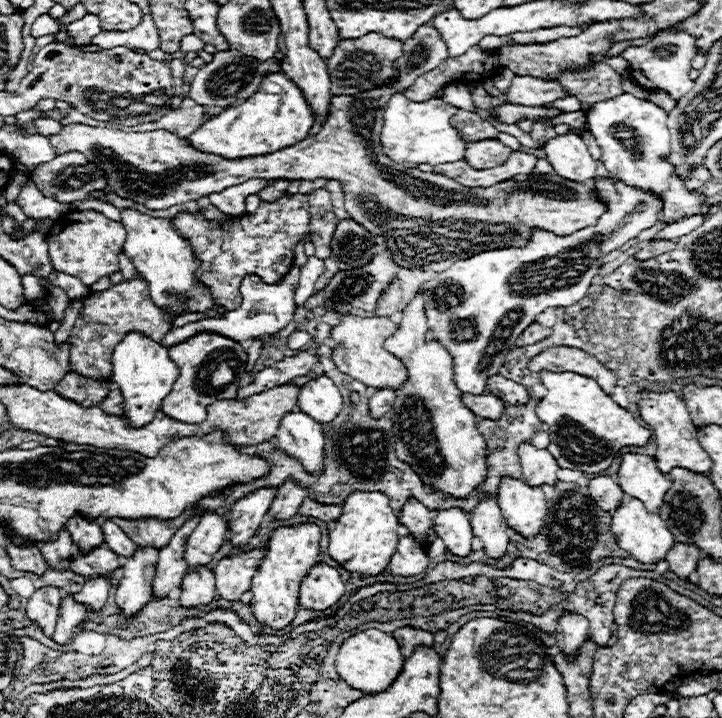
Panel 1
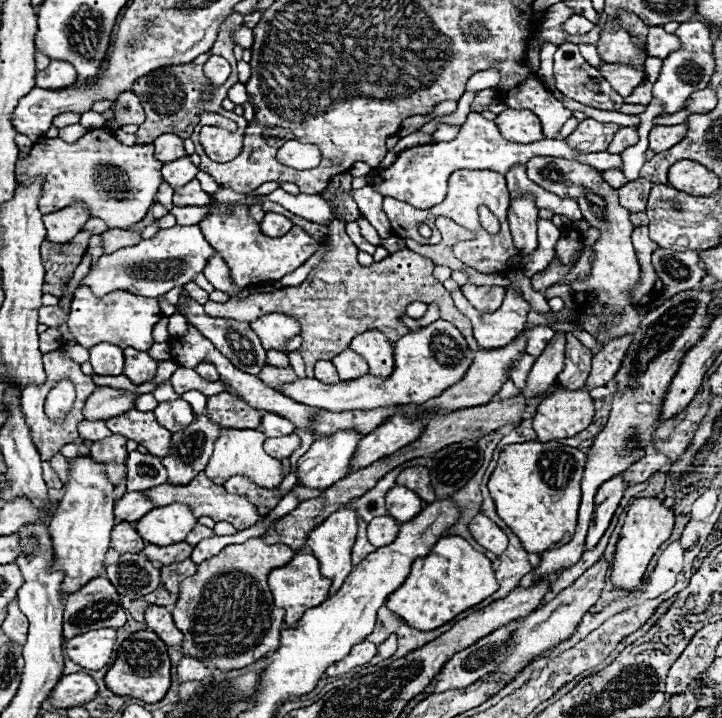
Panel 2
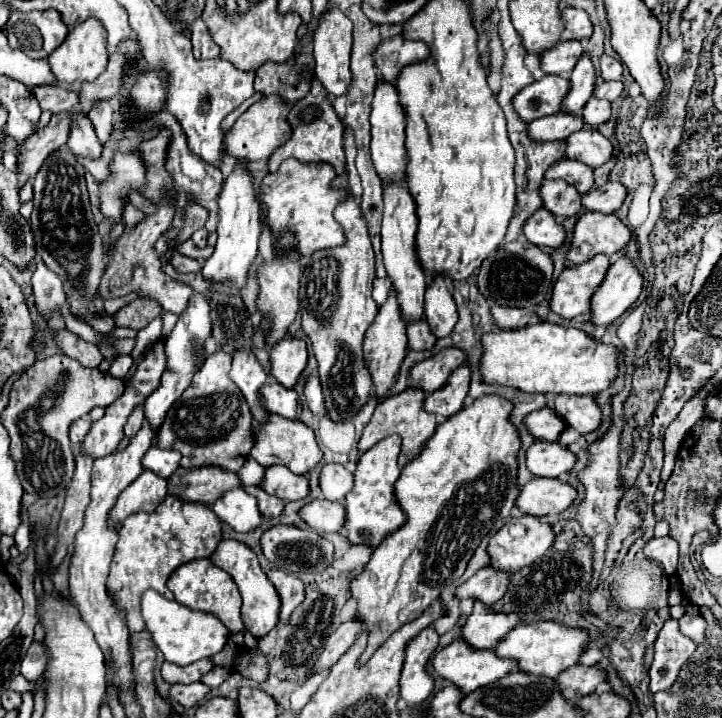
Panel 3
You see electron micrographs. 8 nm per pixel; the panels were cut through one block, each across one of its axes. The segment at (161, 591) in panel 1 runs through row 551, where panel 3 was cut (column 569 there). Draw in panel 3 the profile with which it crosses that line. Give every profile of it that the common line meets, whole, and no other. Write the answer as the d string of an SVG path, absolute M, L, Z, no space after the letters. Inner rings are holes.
M562 160L556 162L546 170L546 180L566 180L570 186L574 186L580 194L588 194L594 188L594 176L592 168L578 162L578 160Z

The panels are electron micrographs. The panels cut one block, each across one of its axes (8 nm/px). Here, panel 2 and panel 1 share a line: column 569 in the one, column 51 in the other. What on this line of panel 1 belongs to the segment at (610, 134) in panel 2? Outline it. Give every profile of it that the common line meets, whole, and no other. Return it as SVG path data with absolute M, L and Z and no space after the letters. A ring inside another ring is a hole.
M430 24L420 26L414 38L402 44L402 56L392 66L398 72L398 78L394 82L386 82L382 86L358 92L354 96L332 96L330 116L326 122L322 122L322 130L316 136L308 136L306 140L286 150L278 150L274 154L266 154L258 158L226 160L216 154L206 154L206 152L194 150L184 140L176 138L174 134L166 130L122 132L122 130L112 130L112 128L92 128L86 124L66 124L62 126L60 134L50 136L50 142L54 142L54 148L58 150L58 154L64 154L66 150L84 154L104 174L108 190L112 190L120 198L138 202L150 210L166 210L174 204L192 202L202 196L210 196L230 186L248 182L252 178L338 180L344 190L344 206L350 218L358 222L362 228L366 228L368 232L382 236L386 240L386 246L392 248L390 254L394 262L408 270L444 272L454 262L466 260L480 252L488 252L496 248L510 248L510 246L524 248L530 240L532 228L540 228L556 236L568 236L586 226L594 226L598 218L606 212L606 204L596 198L594 190L586 188L580 182L570 182L566 178L552 176L552 174L522 174L522 176L518 174L518 178L510 178L508 182L498 182L488 188L466 188L442 174L420 172L416 168L406 168L386 158L386 154L382 152L382 144L380 144L380 130L382 130L382 122L384 122L382 116L384 116L384 108L388 100L394 94L412 86L418 76L434 70L446 58L448 58L446 44L442 42L440 34ZM362 164L368 164L368 180L362 180Z

